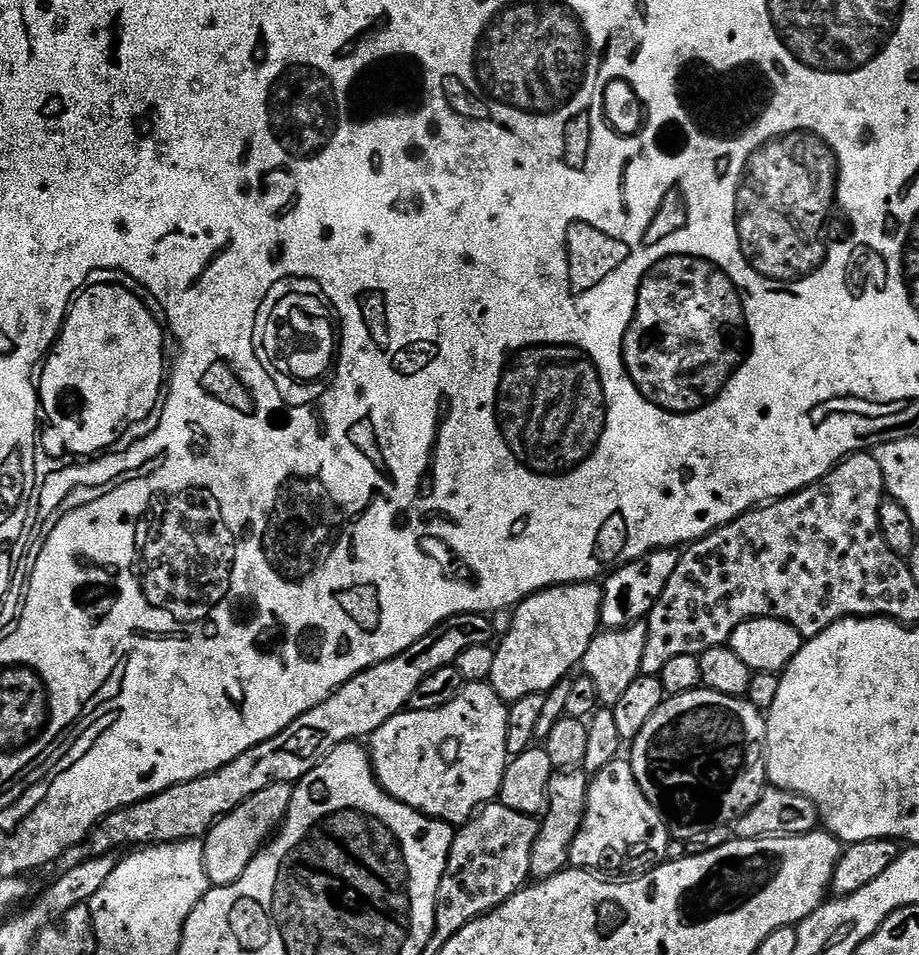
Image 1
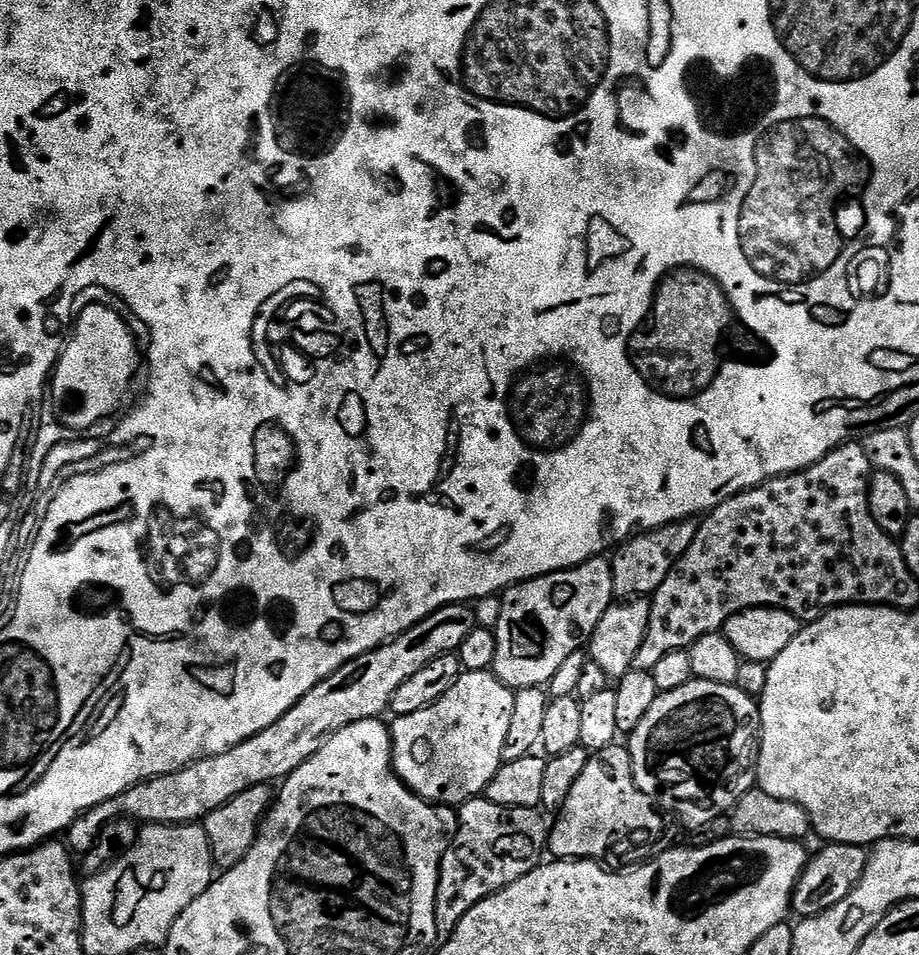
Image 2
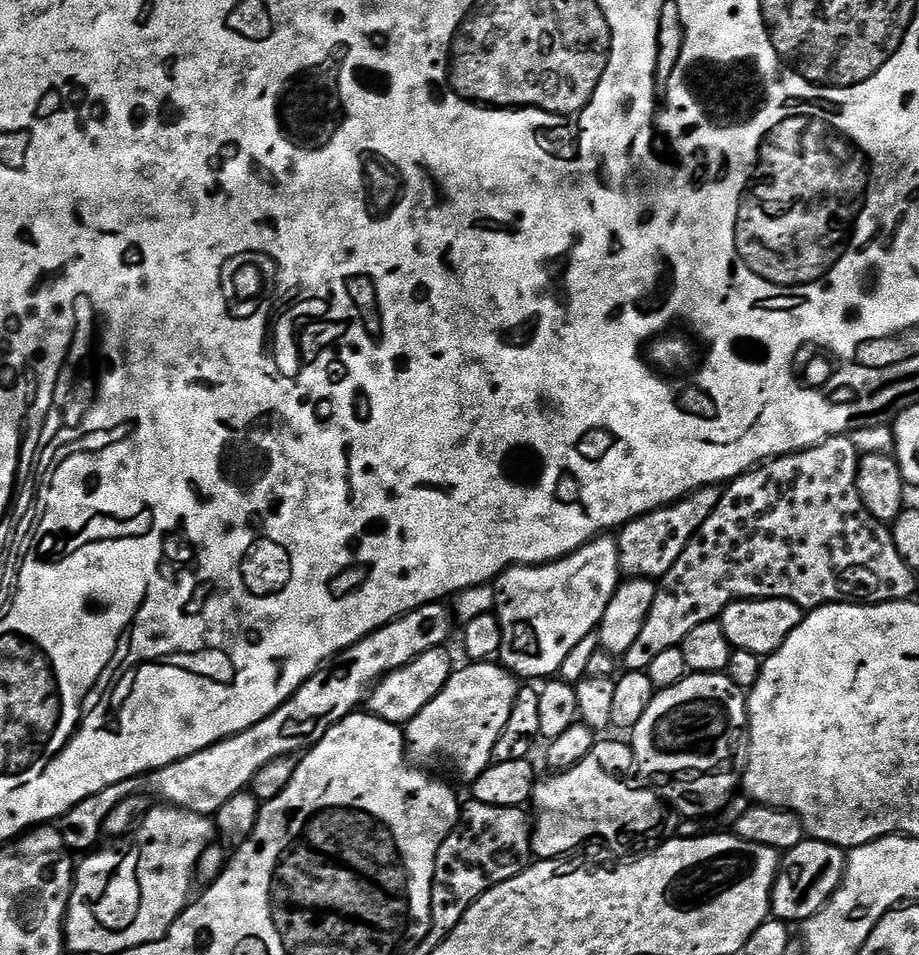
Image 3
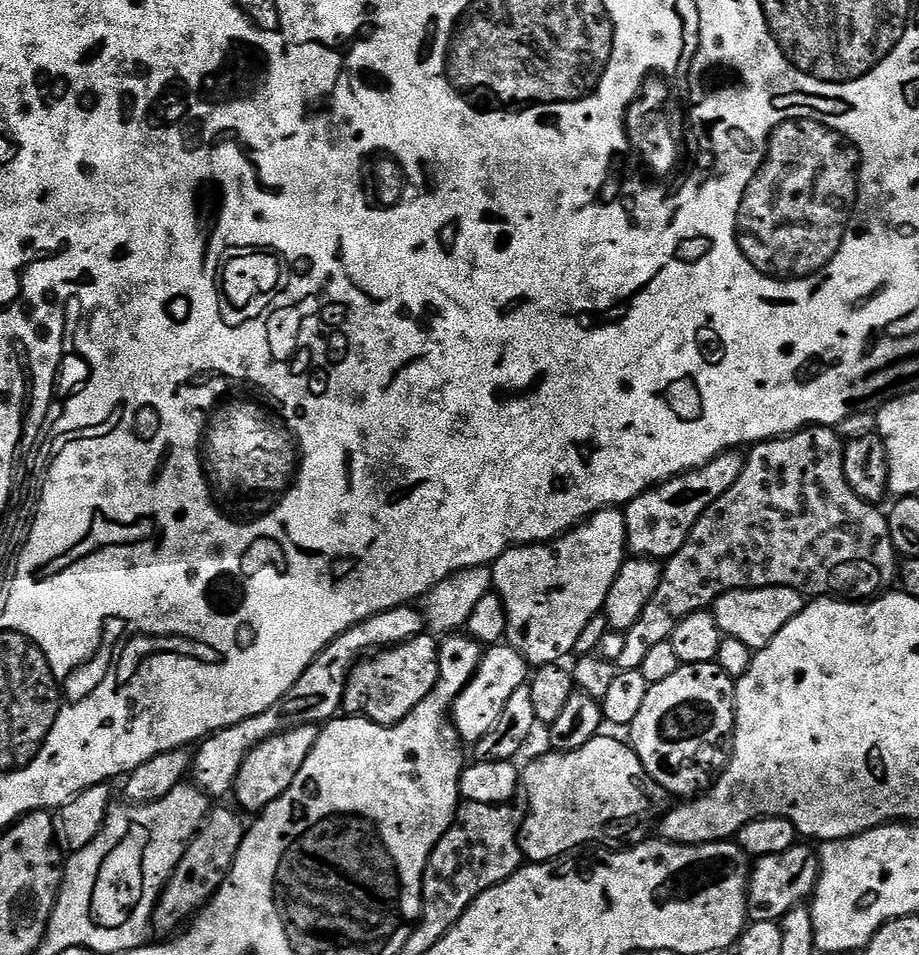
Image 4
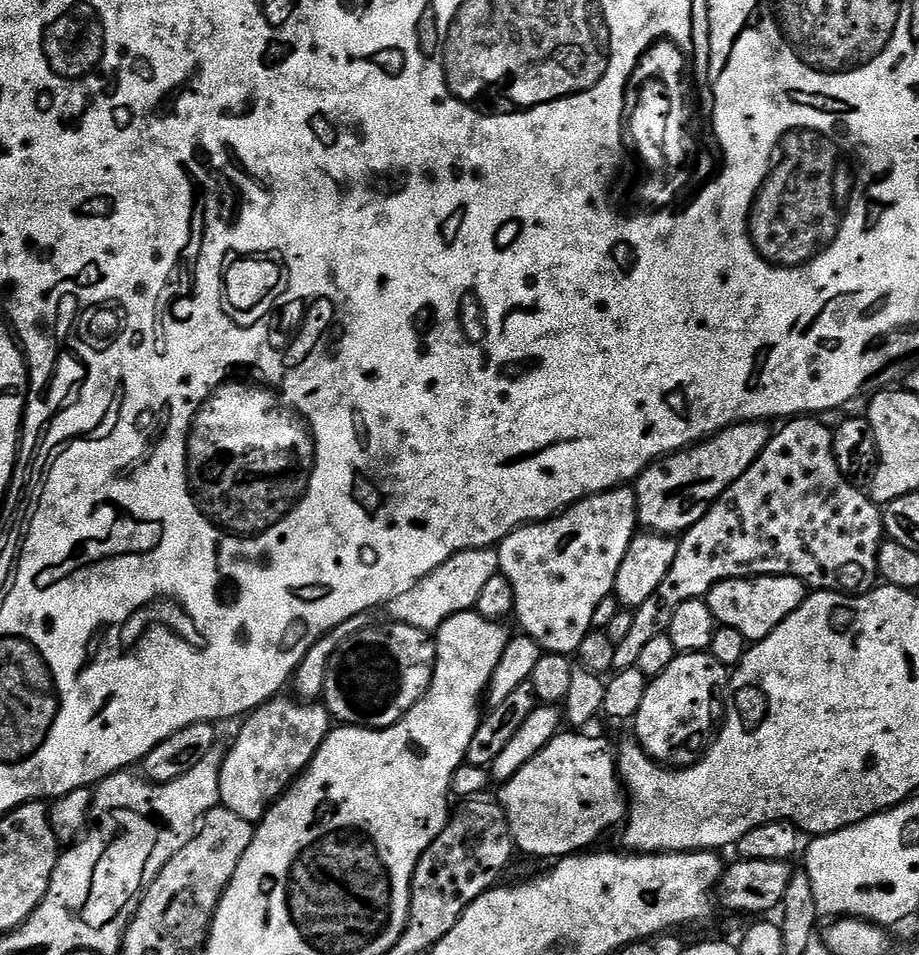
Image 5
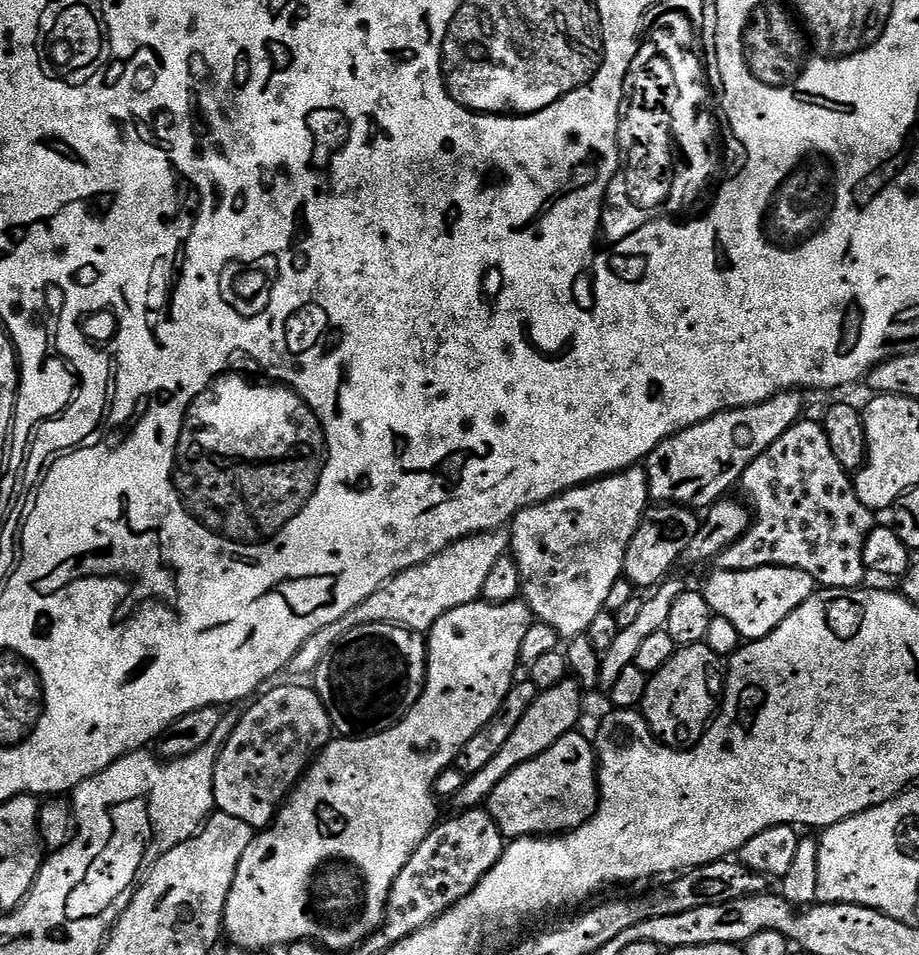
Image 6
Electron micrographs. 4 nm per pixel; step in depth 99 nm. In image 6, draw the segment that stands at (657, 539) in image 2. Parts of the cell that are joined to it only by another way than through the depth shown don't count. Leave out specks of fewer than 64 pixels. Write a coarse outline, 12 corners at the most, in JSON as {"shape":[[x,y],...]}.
{"shape":[[799,391],[727,408],[646,457],[648,495],[707,510],[801,419]]}

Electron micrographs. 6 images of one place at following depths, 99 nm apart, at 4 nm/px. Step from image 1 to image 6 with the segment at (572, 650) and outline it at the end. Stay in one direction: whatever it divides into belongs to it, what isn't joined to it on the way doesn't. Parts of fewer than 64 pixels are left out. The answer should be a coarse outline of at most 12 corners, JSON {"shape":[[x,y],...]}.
{"shape":[[633,466],[510,521],[522,599],[585,635],[649,507]]}

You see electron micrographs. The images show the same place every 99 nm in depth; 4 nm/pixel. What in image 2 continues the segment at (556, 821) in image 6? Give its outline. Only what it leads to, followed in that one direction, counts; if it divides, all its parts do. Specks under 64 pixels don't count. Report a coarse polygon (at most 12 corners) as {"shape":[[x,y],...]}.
{"shape":[[627,747],[589,755],[551,825],[547,851],[604,858],[660,840],[656,801]]}

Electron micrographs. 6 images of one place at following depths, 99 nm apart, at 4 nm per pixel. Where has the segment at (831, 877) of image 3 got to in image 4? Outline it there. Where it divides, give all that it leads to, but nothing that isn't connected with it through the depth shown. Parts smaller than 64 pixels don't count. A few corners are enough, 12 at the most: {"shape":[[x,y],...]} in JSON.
{"shape":[[798,842],[755,857],[748,920],[779,922],[816,890],[820,858]]}

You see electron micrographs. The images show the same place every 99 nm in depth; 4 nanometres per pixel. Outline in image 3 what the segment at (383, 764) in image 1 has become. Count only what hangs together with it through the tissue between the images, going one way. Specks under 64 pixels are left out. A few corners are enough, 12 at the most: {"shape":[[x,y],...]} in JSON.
{"shape":[[499,662],[457,667],[406,725],[417,765],[465,782],[492,751],[522,684]]}

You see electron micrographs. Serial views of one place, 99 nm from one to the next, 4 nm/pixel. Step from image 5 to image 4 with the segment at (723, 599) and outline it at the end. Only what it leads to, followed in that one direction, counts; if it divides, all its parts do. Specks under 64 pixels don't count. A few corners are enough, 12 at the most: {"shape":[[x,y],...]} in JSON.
{"shape":[[782,586],[721,594],[710,611],[725,636],[759,650],[806,597]]}

